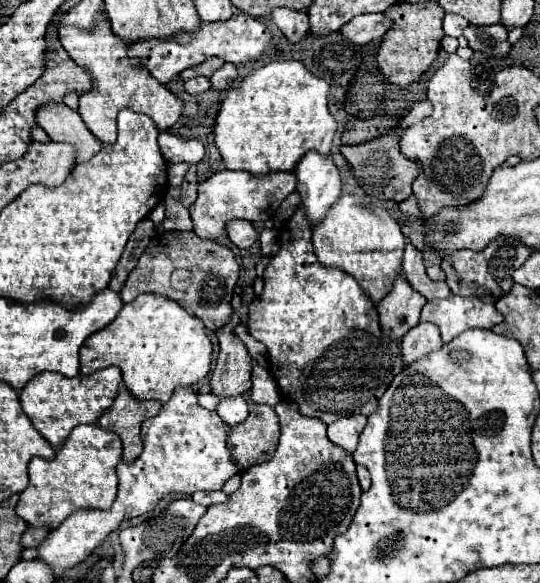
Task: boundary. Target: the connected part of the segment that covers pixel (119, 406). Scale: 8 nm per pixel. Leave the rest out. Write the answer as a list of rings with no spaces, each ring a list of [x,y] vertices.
[[[121,384],[113,406],[103,412],[97,424],[119,434],[123,442],[123,460],[135,460],[135,456],[139,456],[143,450],[141,422],[149,416],[155,416],[159,410],[159,400],[139,400]]]

